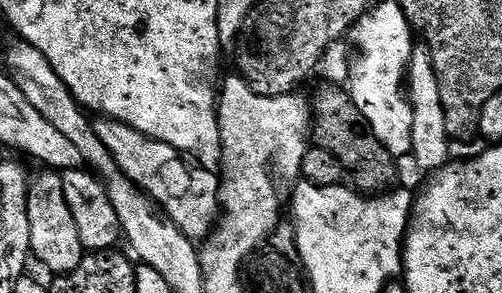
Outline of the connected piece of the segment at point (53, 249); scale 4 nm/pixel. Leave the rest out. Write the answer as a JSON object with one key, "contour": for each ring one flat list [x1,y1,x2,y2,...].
{"contour":[[39,169,39,174,29,179,26,188,26,215,30,233,30,253,42,266,51,270,51,275,71,274,84,257,80,231,76,228,76,219,72,217,72,208,64,200,62,175,57,170]]}

